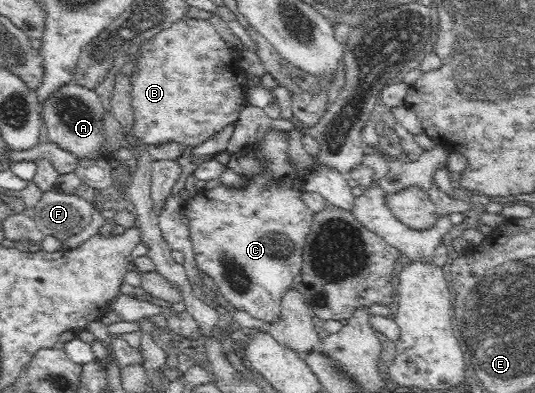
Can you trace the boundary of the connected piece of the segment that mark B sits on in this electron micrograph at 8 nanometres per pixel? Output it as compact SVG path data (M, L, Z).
M187 17L180 19L167 29L153 35L140 46L131 79L130 102L134 108L136 122L134 134L144 145L155 147L167 143L179 143L186 149L198 147L211 140L225 127L240 120L247 102L249 73L242 70L241 55L216 31L208 19Z

